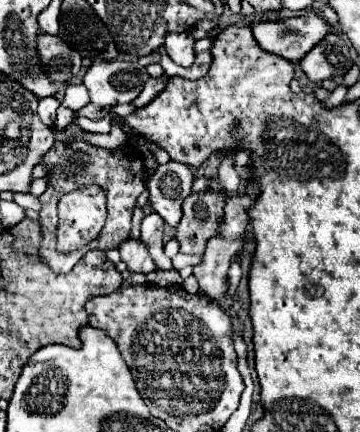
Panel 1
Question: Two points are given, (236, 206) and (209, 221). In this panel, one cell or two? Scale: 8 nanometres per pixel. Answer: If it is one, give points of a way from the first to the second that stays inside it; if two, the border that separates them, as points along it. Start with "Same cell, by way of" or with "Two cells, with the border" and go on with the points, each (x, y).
Two cells, with the border (202, 256), (203, 253), (206, 251), (207, 243), (215, 235), (218, 235), (219, 223), (223, 220), (224, 217), (224, 206), (227, 197)

